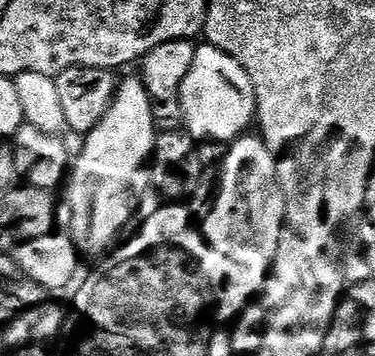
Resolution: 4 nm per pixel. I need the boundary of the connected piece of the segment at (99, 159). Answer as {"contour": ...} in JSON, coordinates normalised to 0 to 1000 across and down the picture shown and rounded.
{"contour":[[[379,213],[325,219],[269,346],[219,388],[221,421],[203,452],[197,444],[173,508],[189,584],[184,663],[224,725],[261,725],[320,674],[328,640],[403,520],[397,455],[416,382],[408,301]]]}

